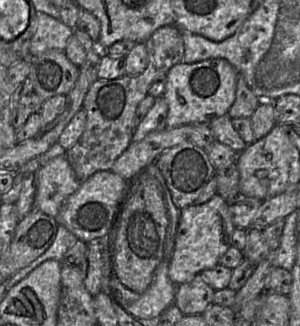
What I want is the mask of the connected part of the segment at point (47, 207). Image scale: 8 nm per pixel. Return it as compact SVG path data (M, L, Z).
M66 155L50 159L35 172L35 208L56 217L68 196L80 186Z

